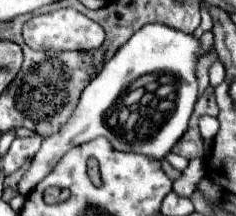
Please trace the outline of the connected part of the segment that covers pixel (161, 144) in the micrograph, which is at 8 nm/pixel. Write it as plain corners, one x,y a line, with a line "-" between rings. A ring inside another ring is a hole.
148,24
142,30
138,30
116,54
114,58
110,58
102,72
90,80
90,84
84,88
84,92
80,94
78,106
74,110
74,114
68,118
68,122
52,136
48,136
42,142
42,148
38,150
38,154
32,160
30,170
24,174
24,178
20,180
18,188
20,194
26,196
30,194
30,190
34,190
34,186
56,166
56,162
62,158
62,154
66,154
70,148
80,146
84,142
90,142
98,136
108,138
108,142
114,146
114,150
122,150
122,152
136,152
136,154
146,154
150,158
164,158
172,146
182,138
182,134
188,128
188,120
192,116
198,92
196,92
196,52
200,48
200,40
194,38
192,34
184,34
178,32
174,28
162,26
162,24
-
144,74
170,74
176,78
176,86
178,86
178,94
180,96
180,108
162,112
162,116
134,116
132,112
128,112
126,108
120,110
118,108
118,100
126,94
130,82
134,82
136,78
144,76

